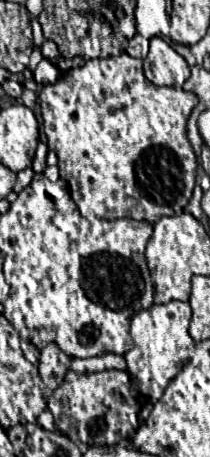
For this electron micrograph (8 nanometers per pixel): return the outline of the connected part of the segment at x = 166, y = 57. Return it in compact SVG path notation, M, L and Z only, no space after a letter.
M152 37L149 44L149 52L144 59L144 73L148 81L152 81L158 87L182 86L190 77L190 69L164 39Z

